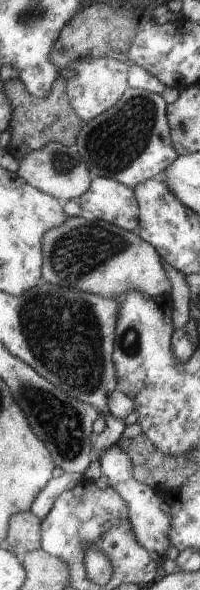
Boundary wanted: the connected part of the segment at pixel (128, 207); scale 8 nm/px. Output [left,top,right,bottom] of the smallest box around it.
[77,178,141,232]

